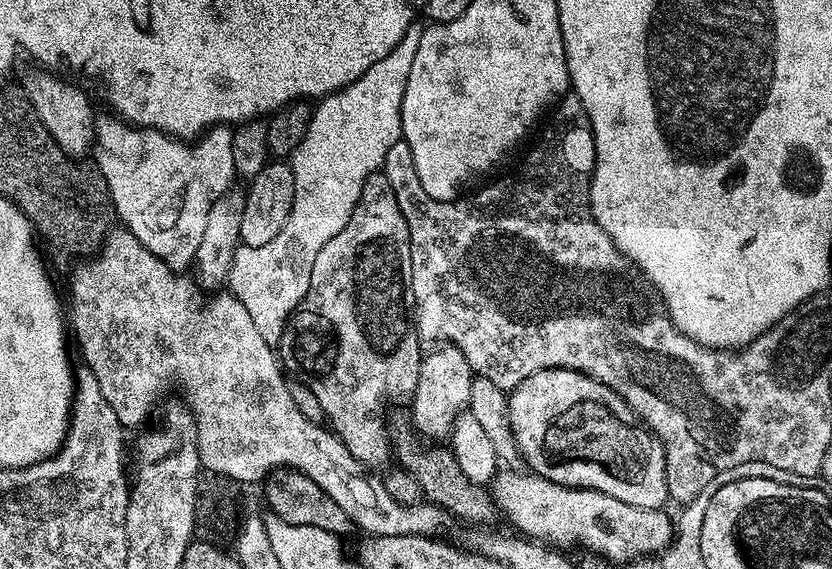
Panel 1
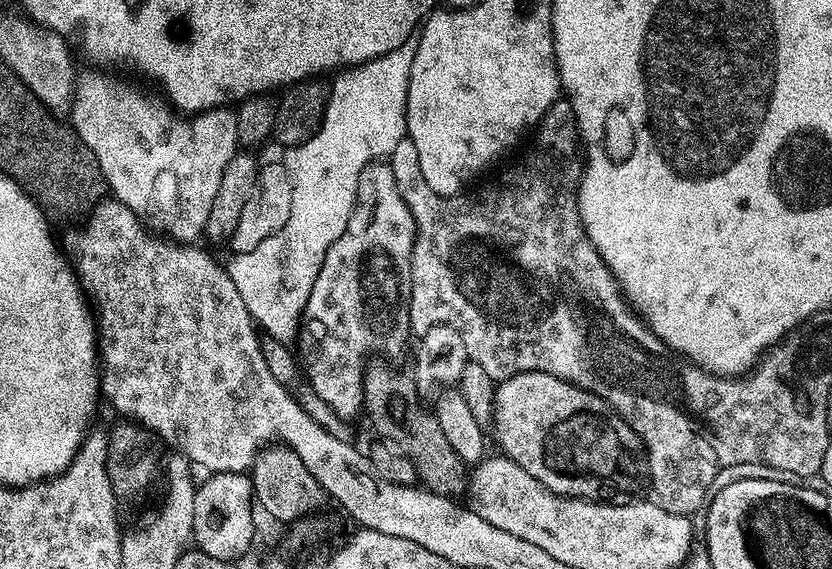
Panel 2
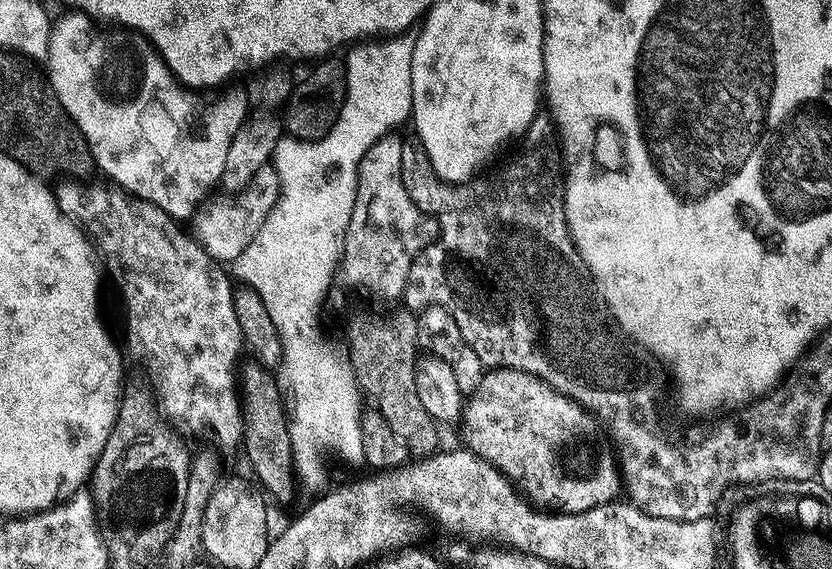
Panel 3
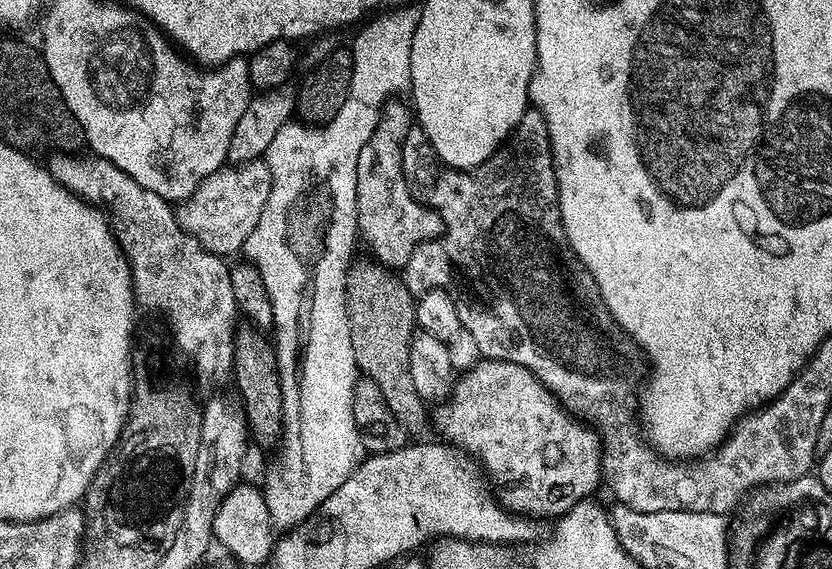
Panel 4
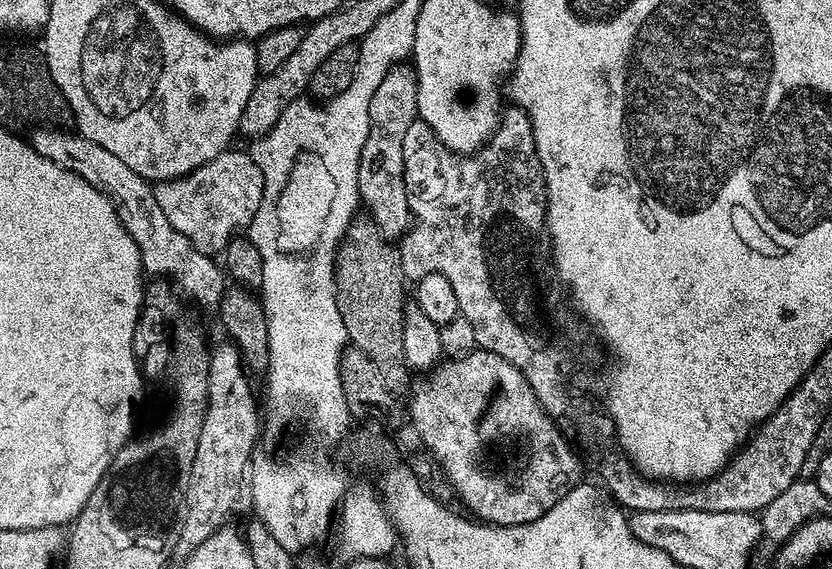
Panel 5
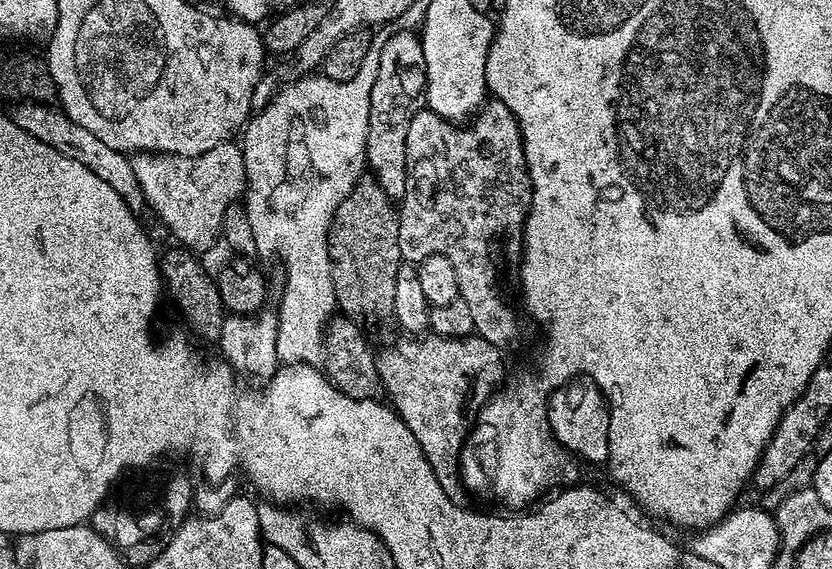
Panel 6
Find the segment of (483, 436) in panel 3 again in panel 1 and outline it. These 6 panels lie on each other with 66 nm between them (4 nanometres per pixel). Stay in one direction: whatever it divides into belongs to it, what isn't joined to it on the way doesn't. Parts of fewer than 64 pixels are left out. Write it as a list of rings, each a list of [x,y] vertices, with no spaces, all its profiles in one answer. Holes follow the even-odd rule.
[[[537,368],[534,374],[530,374],[522,382],[518,382],[516,388],[507,393],[508,398],[508,418],[510,420],[510,430],[518,444],[518,450],[524,455],[525,465],[535,475],[546,478],[555,484],[561,484],[567,488],[589,488],[598,490],[602,494],[610,494],[610,498],[618,498],[618,502],[630,502],[630,506],[639,508],[659,508],[663,509],[669,503],[668,487],[666,486],[666,458],[664,457],[664,447],[659,438],[652,435],[645,425],[640,423],[639,418],[630,410],[630,406],[610,386],[602,386],[594,378],[590,378],[581,372],[575,372],[569,368]]]

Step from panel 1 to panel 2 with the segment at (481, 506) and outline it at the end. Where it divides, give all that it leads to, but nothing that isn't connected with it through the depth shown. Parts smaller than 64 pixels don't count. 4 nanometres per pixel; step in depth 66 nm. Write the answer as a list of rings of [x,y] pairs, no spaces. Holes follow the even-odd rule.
[[[380,358],[369,363],[364,370],[364,406],[372,424],[376,427],[377,437],[394,445],[410,462],[414,462],[419,483],[430,492],[443,496],[460,498],[467,493],[469,473],[464,461],[454,454],[442,426],[438,426],[435,415],[424,409],[425,401],[418,394],[416,380],[411,371],[396,368],[395,363]],[[376,363],[377,364],[372,364]],[[465,471],[465,472],[464,472]]]

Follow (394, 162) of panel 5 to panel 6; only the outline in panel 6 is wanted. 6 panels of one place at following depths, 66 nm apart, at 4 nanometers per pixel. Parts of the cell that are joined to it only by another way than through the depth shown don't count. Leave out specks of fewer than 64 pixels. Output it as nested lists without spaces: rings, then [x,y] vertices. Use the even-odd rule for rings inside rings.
[[[412,30],[396,32],[385,44],[379,45],[380,61],[378,78],[370,90],[370,118],[368,119],[368,137],[366,138],[366,168],[371,179],[386,190],[393,198],[403,197],[406,190],[406,134],[414,114],[422,110],[422,97],[425,95],[428,79],[426,78],[426,58],[422,54],[422,42]]]

